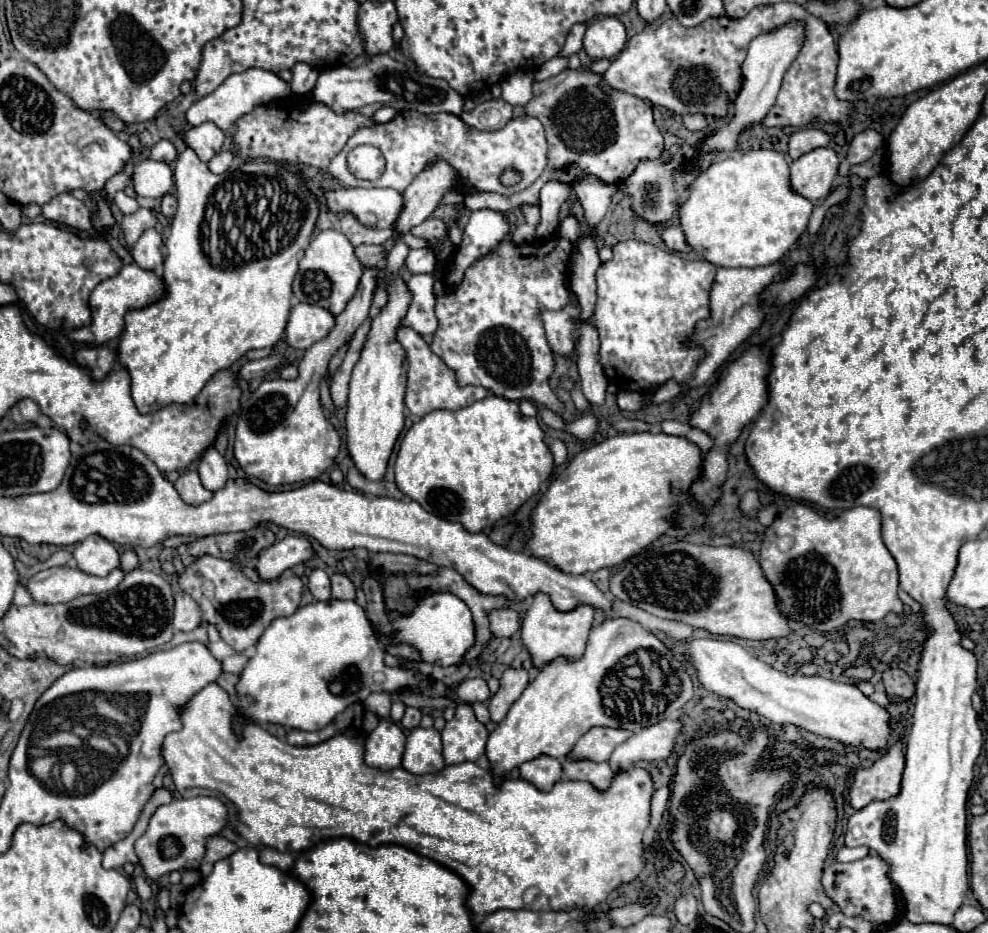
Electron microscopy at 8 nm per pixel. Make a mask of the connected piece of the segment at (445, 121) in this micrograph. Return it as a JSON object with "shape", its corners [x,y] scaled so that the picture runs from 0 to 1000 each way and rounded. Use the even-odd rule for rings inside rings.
{"shape":[[[407,119],[393,132],[379,132],[374,136],[362,138],[352,149],[350,158],[336,170],[332,185],[350,200],[395,200],[403,207],[409,207],[409,203],[417,196],[417,190],[421,190],[421,185],[427,185],[433,177],[437,177],[437,173],[451,173],[453,177],[457,177],[457,181],[462,181],[462,196],[466,207],[476,207],[482,203],[518,209],[538,198],[553,179],[551,136],[547,134],[547,130],[543,130],[543,125],[530,123],[514,130],[512,136],[504,140],[484,140],[457,121],[429,123],[421,119]],[[366,153],[383,158],[391,170],[389,188],[377,196],[358,192],[358,188],[350,181],[352,162]],[[512,179],[520,179],[528,185],[528,194],[524,198],[510,200],[506,196],[506,185]]]}

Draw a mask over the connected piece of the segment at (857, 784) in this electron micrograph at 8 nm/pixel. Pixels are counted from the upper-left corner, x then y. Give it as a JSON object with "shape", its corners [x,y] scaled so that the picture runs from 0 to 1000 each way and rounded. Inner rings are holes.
{"shape":[[[913,796],[899,801],[897,809],[891,811],[881,824],[870,824],[864,831],[860,846],[860,863],[872,867],[883,859],[897,859],[911,850],[911,837],[915,829]]]}

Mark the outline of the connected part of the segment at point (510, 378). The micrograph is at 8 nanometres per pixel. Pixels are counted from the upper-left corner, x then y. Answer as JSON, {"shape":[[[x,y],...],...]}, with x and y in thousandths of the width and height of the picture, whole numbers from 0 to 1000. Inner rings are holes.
{"shape":[[[577,228],[567,237],[565,252],[557,256],[549,256],[536,263],[522,263],[520,258],[510,258],[504,265],[504,269],[488,275],[472,290],[466,308],[441,320],[443,353],[439,357],[435,374],[462,400],[466,415],[470,413],[490,415],[498,423],[516,430],[536,428],[540,432],[553,434],[565,445],[569,443],[569,434],[565,432],[561,419],[555,413],[563,387],[555,370],[547,338],[549,333],[571,331],[571,327],[575,327],[575,323],[579,320],[579,314],[575,310],[575,282],[587,254],[589,254],[589,237],[581,228]],[[534,265],[538,265],[540,271],[532,273],[530,267]]]}

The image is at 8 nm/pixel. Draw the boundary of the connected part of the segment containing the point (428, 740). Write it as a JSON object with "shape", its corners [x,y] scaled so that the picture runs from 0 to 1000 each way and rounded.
{"shape":[[[421,779],[415,783],[411,805],[407,811],[407,822],[419,831],[439,829],[451,822],[447,811],[445,786],[439,779],[437,781]]]}

